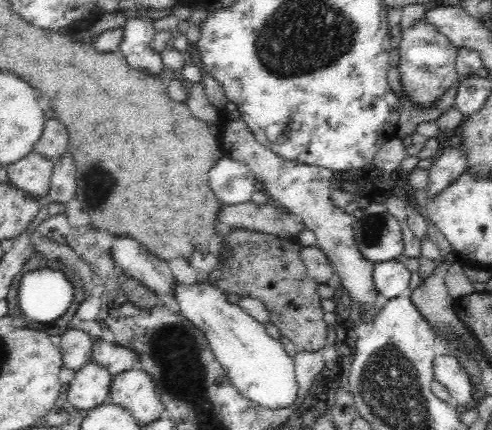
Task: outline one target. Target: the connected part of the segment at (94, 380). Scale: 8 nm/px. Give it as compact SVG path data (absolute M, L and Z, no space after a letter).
M93 360L83 364L67 384L67 399L78 410L90 410L108 402L108 393L113 374Z

